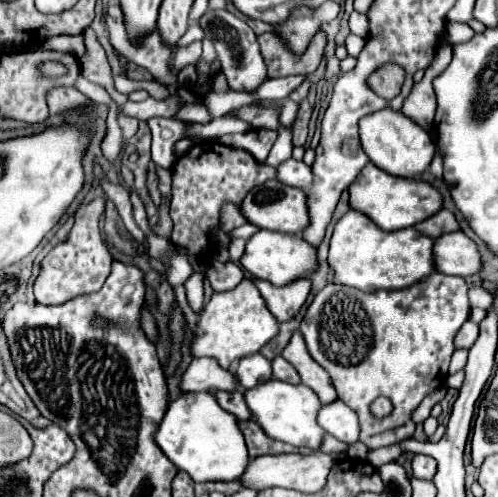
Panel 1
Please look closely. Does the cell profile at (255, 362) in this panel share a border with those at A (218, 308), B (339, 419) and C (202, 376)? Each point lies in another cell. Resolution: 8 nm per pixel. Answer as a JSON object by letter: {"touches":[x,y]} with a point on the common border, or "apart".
{"A":{"touches":[244,356]},"B":"apart","C":{"touches":[235,378]}}

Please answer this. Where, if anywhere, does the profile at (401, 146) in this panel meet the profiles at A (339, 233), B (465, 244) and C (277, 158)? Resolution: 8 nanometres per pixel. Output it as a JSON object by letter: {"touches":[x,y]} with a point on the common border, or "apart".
{"A":"apart","B":"apart","C":"apart"}

